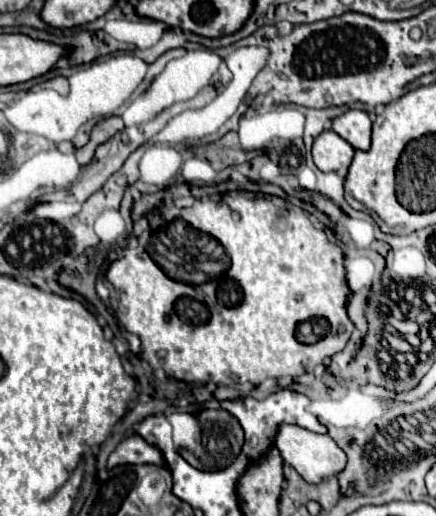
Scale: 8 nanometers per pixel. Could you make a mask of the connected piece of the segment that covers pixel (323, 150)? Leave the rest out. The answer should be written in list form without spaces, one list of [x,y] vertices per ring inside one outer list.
[[[324,130],[312,144],[312,158],[322,172],[338,172],[344,176],[354,158],[354,148],[336,132]]]

